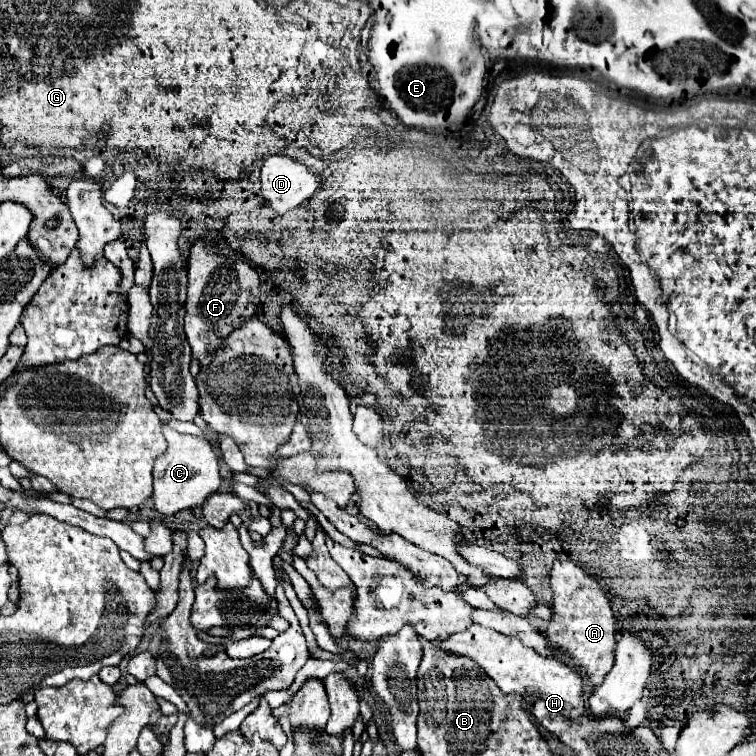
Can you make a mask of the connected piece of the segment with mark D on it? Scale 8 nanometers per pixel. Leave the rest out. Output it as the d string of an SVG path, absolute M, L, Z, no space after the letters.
M283 155L265 159L261 169L261 197L277 215L299 207L319 187L317 177L301 163Z

